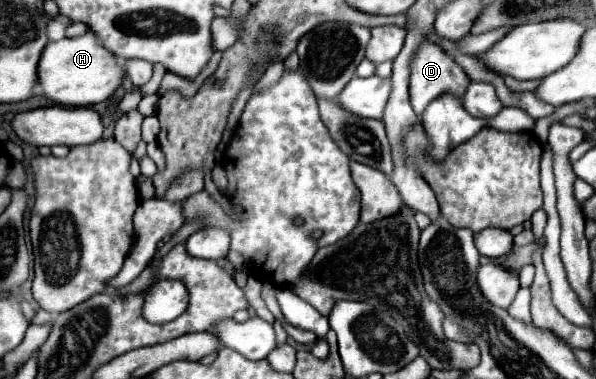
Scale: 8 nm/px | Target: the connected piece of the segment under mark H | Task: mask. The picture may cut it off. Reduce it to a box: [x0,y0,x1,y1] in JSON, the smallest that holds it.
[39,32,127,106]

